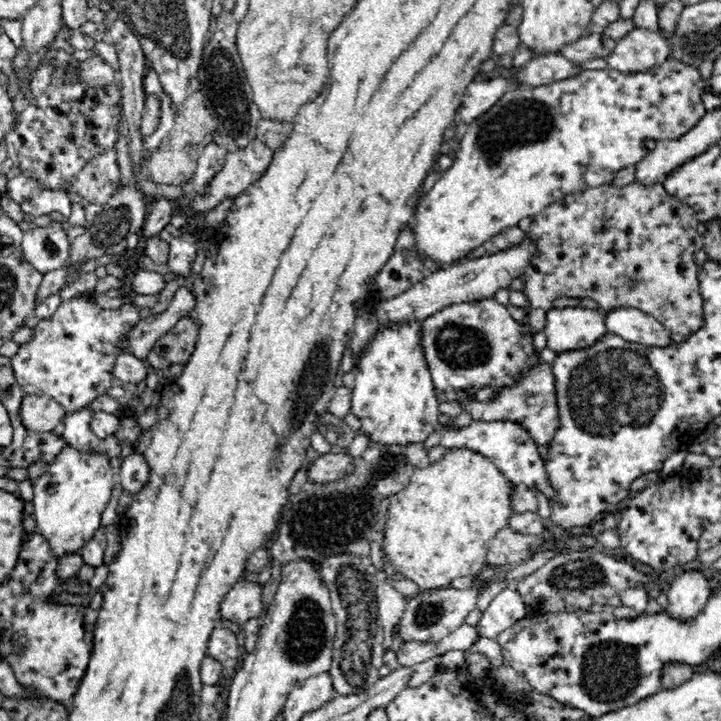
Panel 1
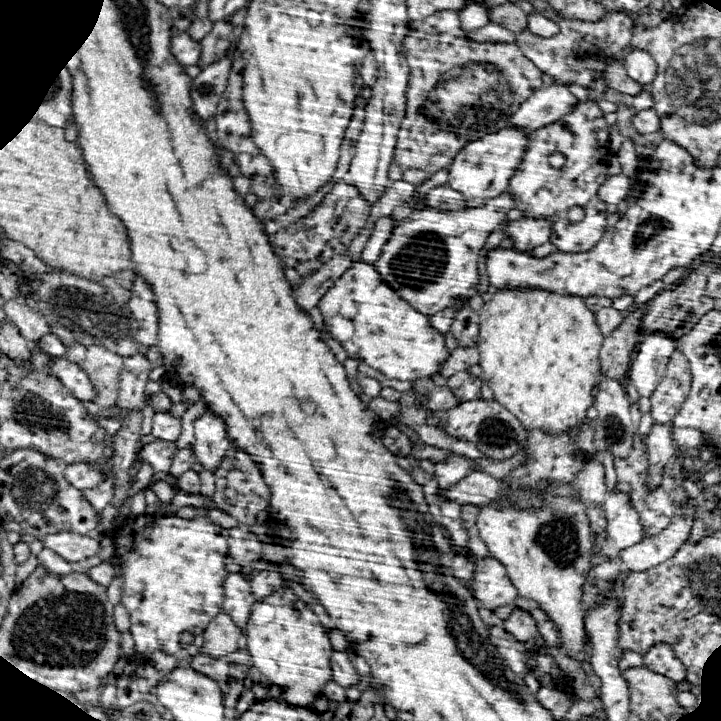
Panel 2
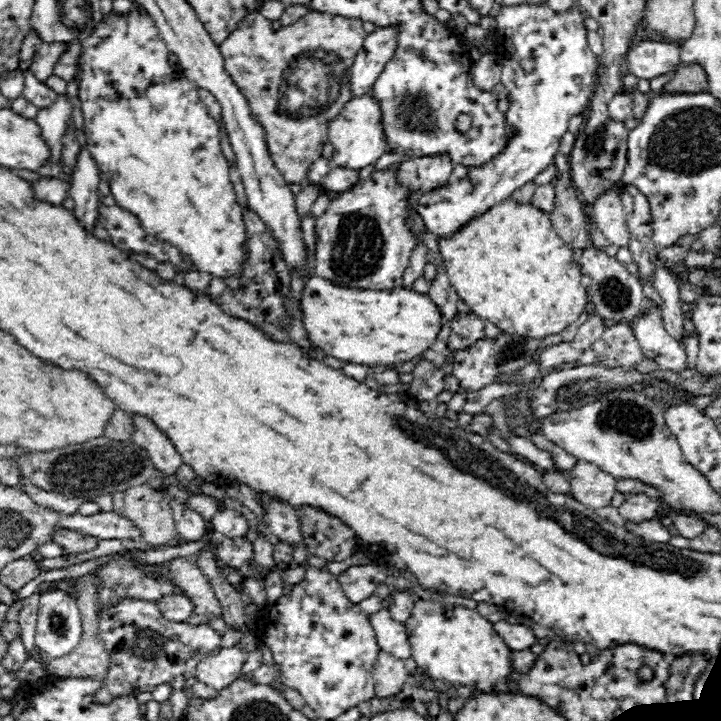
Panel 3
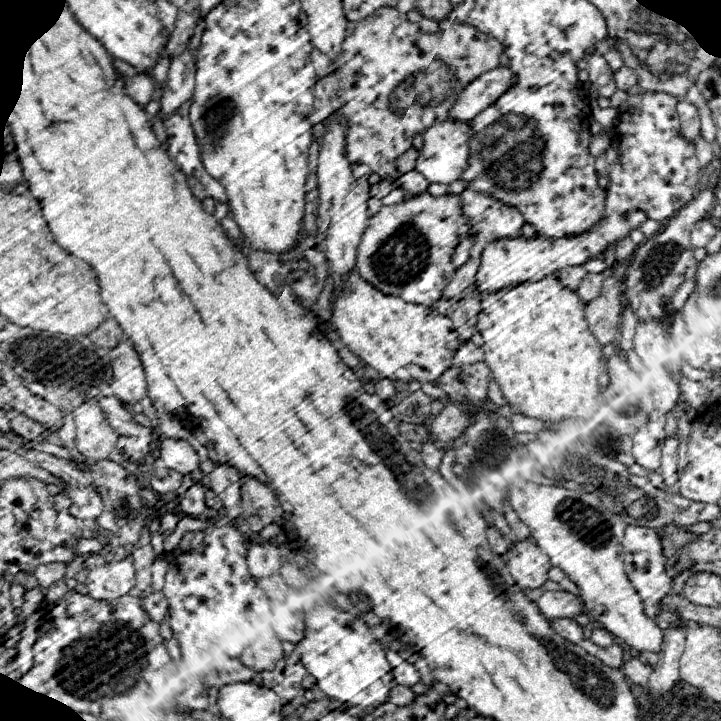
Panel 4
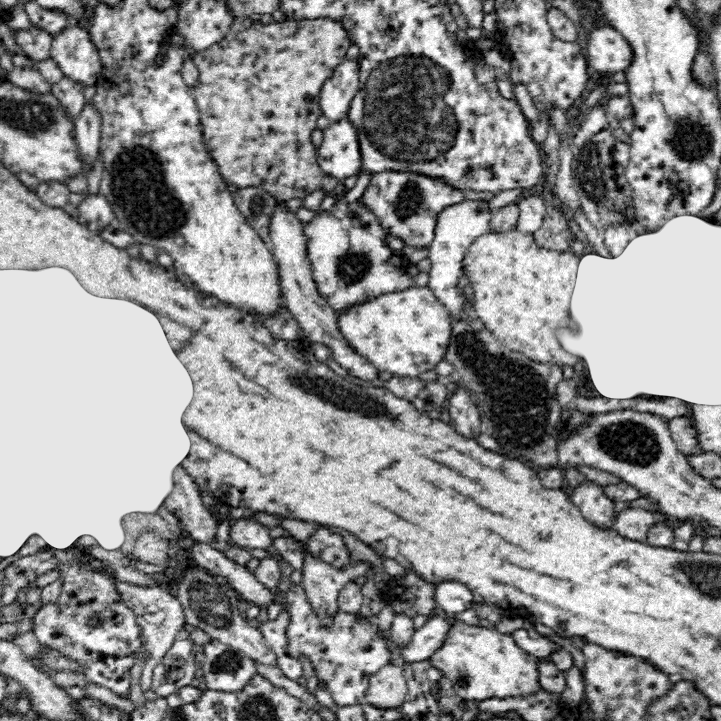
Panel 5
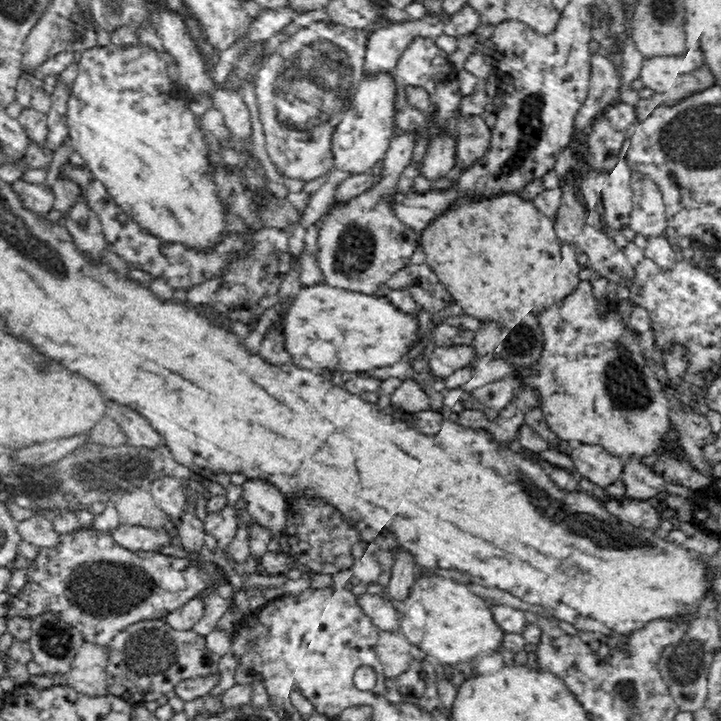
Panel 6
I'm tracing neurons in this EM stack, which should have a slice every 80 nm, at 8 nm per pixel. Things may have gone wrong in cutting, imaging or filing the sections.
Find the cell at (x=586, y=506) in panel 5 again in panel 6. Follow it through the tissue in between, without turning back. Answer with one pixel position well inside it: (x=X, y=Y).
(x=596, y=464)

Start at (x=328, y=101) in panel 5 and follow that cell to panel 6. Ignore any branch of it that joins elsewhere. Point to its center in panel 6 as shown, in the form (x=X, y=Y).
(x=385, y=47)

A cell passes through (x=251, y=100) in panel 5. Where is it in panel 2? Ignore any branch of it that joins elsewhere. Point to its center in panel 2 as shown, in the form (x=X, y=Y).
(x=460, y=91)

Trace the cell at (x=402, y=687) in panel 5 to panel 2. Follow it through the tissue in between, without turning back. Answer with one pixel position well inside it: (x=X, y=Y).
(x=222, y=636)

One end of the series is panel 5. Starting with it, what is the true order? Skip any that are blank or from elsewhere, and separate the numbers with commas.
5, 1, 4, 3, 2, 6

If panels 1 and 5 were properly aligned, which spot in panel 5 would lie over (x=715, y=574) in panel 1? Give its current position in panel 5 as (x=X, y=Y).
(x=601, y=24)

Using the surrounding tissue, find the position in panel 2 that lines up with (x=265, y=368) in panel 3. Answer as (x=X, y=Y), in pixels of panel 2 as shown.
(x=275, y=316)

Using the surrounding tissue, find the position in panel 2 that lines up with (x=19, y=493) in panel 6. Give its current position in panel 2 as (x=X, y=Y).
(x=11, y=287)

